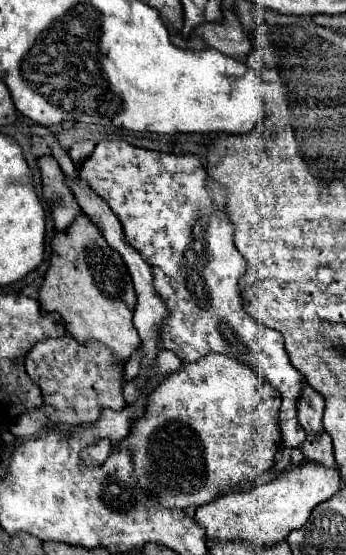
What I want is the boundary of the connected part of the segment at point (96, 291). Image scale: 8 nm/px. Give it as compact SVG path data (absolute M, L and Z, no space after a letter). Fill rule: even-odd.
M80 215L68 231L56 233L52 247L50 269L40 287L40 309L60 313L68 333L78 343L98 341L124 365L140 347L140 335L132 325L136 295L124 261L108 247L86 215Z

